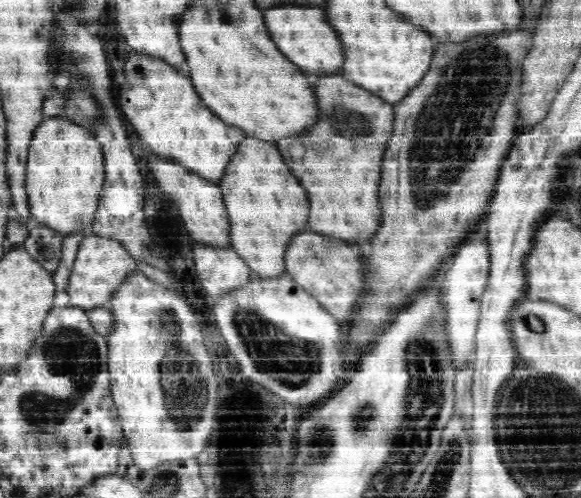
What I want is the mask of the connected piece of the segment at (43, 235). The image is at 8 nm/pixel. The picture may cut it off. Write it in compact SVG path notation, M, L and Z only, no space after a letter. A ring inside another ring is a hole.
M33 225L22 247L26 248L44 269L53 273L60 263L63 238L62 234L48 226Z

